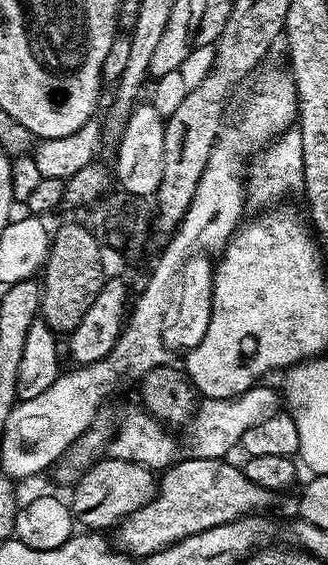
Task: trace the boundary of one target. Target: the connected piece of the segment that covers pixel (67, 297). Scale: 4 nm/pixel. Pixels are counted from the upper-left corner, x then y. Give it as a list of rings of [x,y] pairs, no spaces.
[[[66,222],[53,231],[48,259],[42,269],[39,315],[41,321],[62,336],[74,332],[96,300],[106,279],[102,258],[103,245],[91,228],[85,223],[82,224]]]

